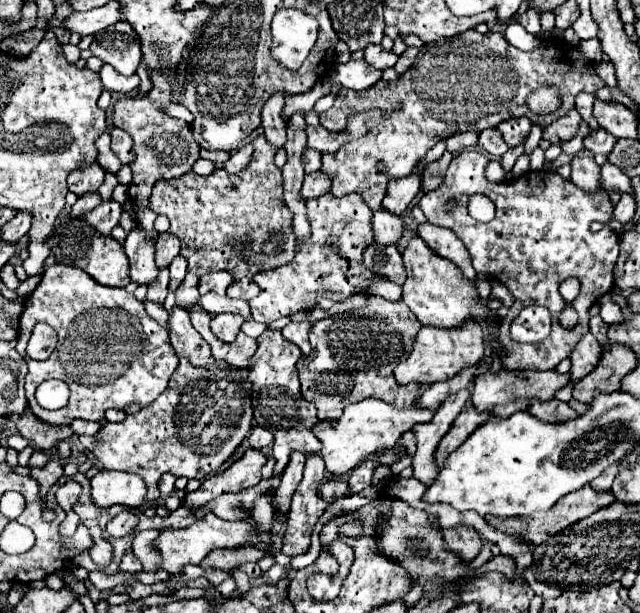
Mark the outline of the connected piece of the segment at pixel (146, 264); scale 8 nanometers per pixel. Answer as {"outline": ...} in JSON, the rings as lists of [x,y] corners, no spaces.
{"outline":[[[133,228],[123,244],[123,250],[131,264],[131,282],[153,284],[157,280],[159,268],[155,266],[155,246],[147,242],[143,228]]]}

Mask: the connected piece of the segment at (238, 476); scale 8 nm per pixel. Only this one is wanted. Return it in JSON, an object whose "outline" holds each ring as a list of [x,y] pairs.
{"outline":[[[247,450],[241,460],[221,474],[215,474],[201,482],[199,490],[187,494],[193,498],[193,506],[205,506],[209,500],[217,498],[223,492],[241,492],[261,482],[261,466],[267,458],[259,450]]]}

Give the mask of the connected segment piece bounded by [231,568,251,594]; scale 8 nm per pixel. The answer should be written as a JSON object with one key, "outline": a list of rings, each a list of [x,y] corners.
{"outline":[[[233,570],[231,572],[233,574],[233,578],[235,578],[235,582],[237,582],[237,592],[239,594],[243,594],[243,592],[247,592],[249,588],[251,588],[251,584],[249,584],[249,576],[243,572],[243,570]]]}

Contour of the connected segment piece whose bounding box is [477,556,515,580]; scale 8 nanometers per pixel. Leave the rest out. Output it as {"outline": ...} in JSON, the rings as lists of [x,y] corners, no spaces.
{"outline":[[[495,556],[493,560],[489,560],[489,562],[483,564],[481,568],[477,568],[477,574],[481,574],[481,570],[485,570],[485,572],[497,570],[497,572],[505,574],[509,580],[515,578],[515,562],[513,562],[513,558],[509,558],[509,556]]]}

